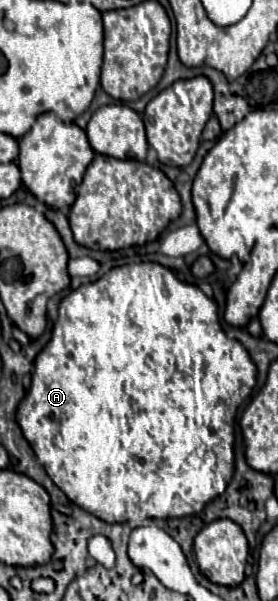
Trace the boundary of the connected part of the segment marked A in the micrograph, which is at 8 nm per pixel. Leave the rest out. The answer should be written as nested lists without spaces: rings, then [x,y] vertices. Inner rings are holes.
[[[141,262],[141,264],[127,264],[117,266],[109,274],[97,278],[91,284],[83,284],[65,296],[59,304],[59,316],[53,324],[51,340],[35,358],[35,368],[31,376],[31,388],[27,404],[19,404],[17,408],[17,422],[27,438],[29,446],[33,448],[37,460],[43,464],[49,478],[67,494],[67,498],[83,508],[85,512],[109,522],[131,522],[131,520],[147,520],[147,518],[183,518],[191,514],[199,514],[205,504],[221,492],[225,492],[235,464],[235,412],[239,404],[251,394],[257,380],[257,366],[253,364],[245,346],[229,338],[217,314],[217,304],[209,298],[199,286],[181,282],[173,270],[157,264],[157,262]]]

